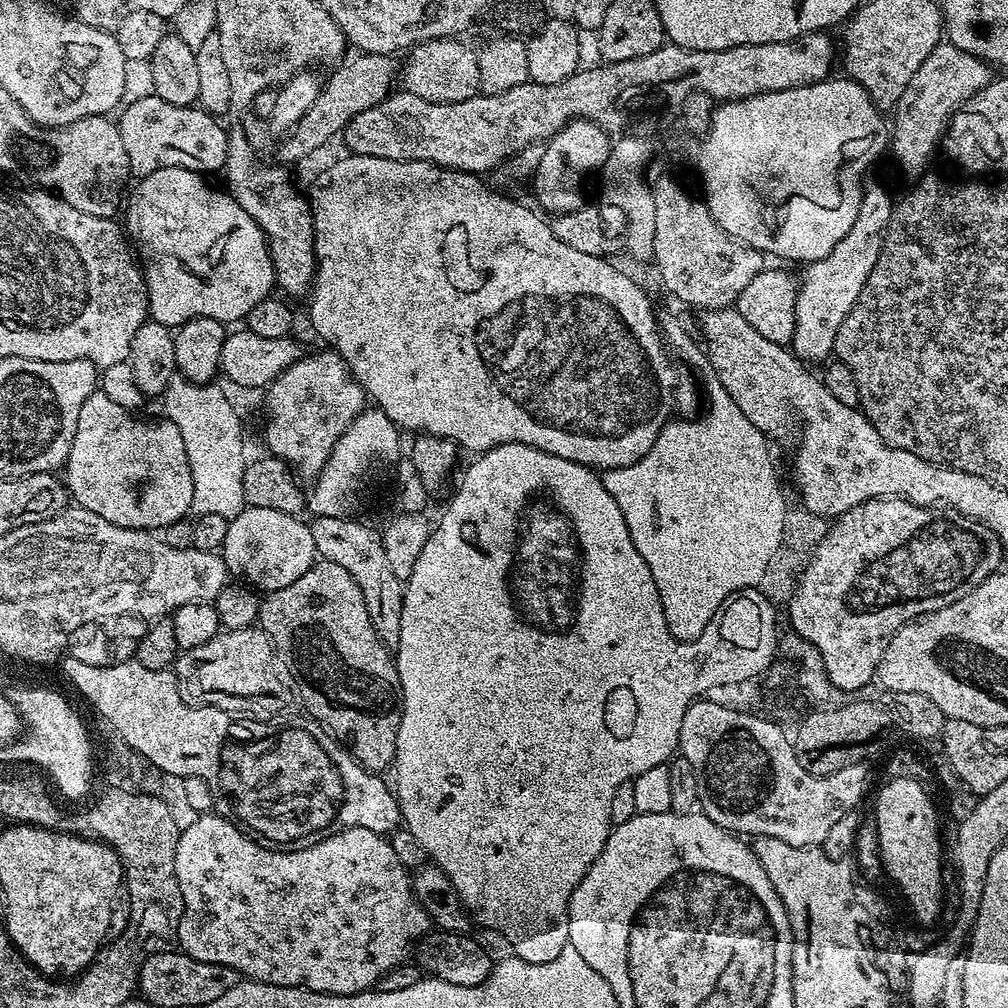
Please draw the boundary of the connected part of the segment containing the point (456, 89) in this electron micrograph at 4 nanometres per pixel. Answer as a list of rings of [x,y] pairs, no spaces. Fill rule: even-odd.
[[[460,38],[427,40],[425,44],[417,44],[411,49],[407,53],[408,61],[402,64],[403,91],[418,94],[418,98],[426,98],[426,102],[439,104],[466,102],[466,98],[478,95],[478,52],[462,41]]]

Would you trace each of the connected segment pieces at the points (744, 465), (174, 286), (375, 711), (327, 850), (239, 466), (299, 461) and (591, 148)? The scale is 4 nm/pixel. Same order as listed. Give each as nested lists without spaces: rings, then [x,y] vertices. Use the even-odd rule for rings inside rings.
[[[711,374],[705,376],[704,384],[702,380],[702,388],[706,393],[708,409],[704,412],[704,420],[696,420],[697,418],[669,420],[654,442],[654,446],[638,462],[621,468],[609,468],[602,476],[606,490],[610,490],[614,502],[618,502],[618,506],[626,518],[630,538],[634,538],[634,546],[638,546],[638,554],[642,554],[642,558],[646,558],[646,566],[650,566],[656,589],[662,598],[662,610],[666,610],[666,622],[670,626],[674,638],[679,640],[699,638],[706,630],[706,626],[712,623],[714,614],[722,606],[722,602],[726,602],[726,598],[730,598],[743,588],[756,588],[761,583],[767,567],[770,566],[771,559],[774,558],[783,542],[785,524],[790,511],[790,505],[784,501],[784,492],[780,489],[780,480],[776,477],[776,468],[772,465],[772,456],[768,453],[769,437],[761,432],[758,426],[754,426],[754,422],[750,422],[750,418],[746,418],[746,414],[742,414],[742,410],[738,410],[734,398],[730,398],[730,394],[726,394],[726,386],[722,386],[722,382],[718,382],[716,376]]]
[[[185,168],[154,170],[149,176],[145,176],[139,181],[140,185],[136,189],[134,189],[135,187],[131,189],[131,192],[133,191],[132,197],[130,197],[130,192],[126,200],[126,207],[122,212],[127,235],[134,245],[135,255],[138,257],[138,263],[144,273],[144,285],[146,286],[146,294],[148,295],[149,317],[154,322],[158,322],[162,326],[173,330],[179,328],[181,324],[190,322],[194,318],[214,318],[218,322],[222,322],[225,326],[235,325],[232,324],[235,320],[243,321],[250,314],[250,310],[254,310],[254,306],[258,306],[263,300],[269,299],[276,288],[274,262],[270,258],[270,250],[264,237],[264,231],[260,229],[258,222],[254,222],[254,218],[250,218],[250,214],[246,214],[246,210],[242,210],[242,206],[238,206],[238,202],[234,202],[234,198],[228,195],[227,191],[220,189],[219,192],[218,189],[211,188],[204,180],[207,179],[201,173],[191,172]]]
[[[317,559],[296,582],[267,593],[261,599],[258,627],[268,635],[274,650],[296,679],[299,703],[304,703],[312,712],[324,712],[320,716],[321,722],[332,724],[336,732],[348,732],[352,728],[350,751],[363,768],[377,774],[383,773],[383,768],[391,769],[396,758],[404,697],[400,694],[400,675],[393,653],[380,641],[378,634],[374,634],[358,582],[354,582],[342,566]],[[344,712],[352,712],[352,724]]]
[[[215,814],[197,815],[194,826],[182,829],[178,838],[178,850],[174,854],[174,874],[182,890],[184,913],[178,926],[178,948],[198,962],[210,962],[218,966],[230,966],[241,977],[254,980],[257,984],[273,984],[287,988],[306,988],[309,992],[325,992],[331,996],[352,996],[356,992],[375,989],[380,977],[405,963],[421,936],[430,931],[430,921],[426,910],[417,902],[412,893],[412,878],[409,869],[398,860],[389,841],[379,832],[365,828],[344,828],[334,832],[314,846],[306,846],[293,852],[276,852],[272,848],[263,848],[257,840],[240,831],[225,816]]]
[[[185,376],[172,377],[162,397],[163,415],[182,434],[186,442],[186,458],[190,462],[190,474],[194,478],[194,498],[192,512],[202,514],[222,514],[233,518],[246,507],[242,478],[244,477],[244,428],[240,416],[228,396],[219,388],[219,383],[195,384]]]
[[[323,351],[301,355],[263,393],[265,449],[286,461],[300,478],[319,476],[338,438],[366,407],[364,387],[352,377],[340,353]]]
[[[592,120],[570,121],[558,135],[544,144],[542,163],[530,181],[530,187],[536,191],[535,203],[545,213],[552,212],[551,214],[579,210],[582,205],[580,183],[583,182],[584,175],[595,168],[596,171],[603,169],[611,149],[612,140],[609,133],[603,132]]]

